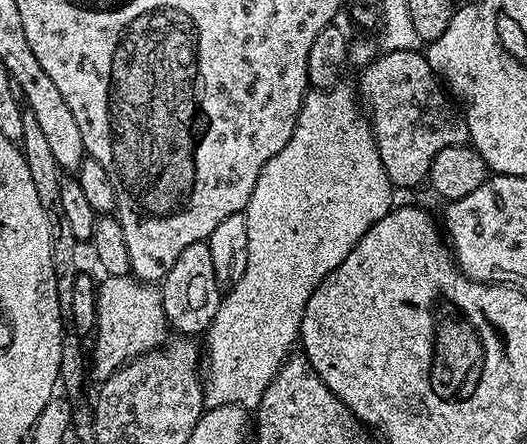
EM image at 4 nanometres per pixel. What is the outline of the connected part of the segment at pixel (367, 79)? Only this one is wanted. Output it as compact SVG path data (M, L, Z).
M387 50L379 53L361 74L362 79L356 85L356 90L372 123L380 160L384 164L384 172L388 172L391 187L418 186L421 182L423 185L429 179L436 152L444 152L444 148L467 145L468 139L462 134L466 126L465 117L428 64L425 53L418 50Z

